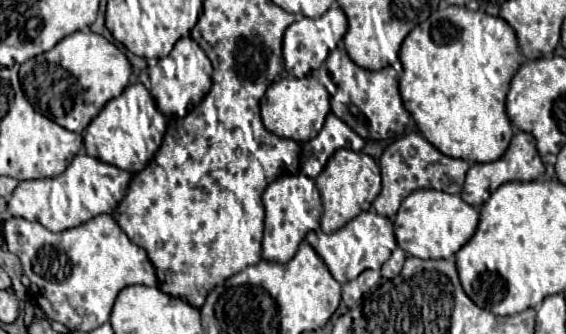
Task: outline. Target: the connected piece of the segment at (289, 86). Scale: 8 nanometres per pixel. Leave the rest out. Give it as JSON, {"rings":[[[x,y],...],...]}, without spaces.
{"rings":[[[283,77],[283,79],[273,81],[271,87],[267,89],[261,101],[261,119],[263,119],[263,125],[271,133],[293,139],[297,143],[305,143],[321,131],[321,125],[331,109],[329,101],[331,101],[331,95],[319,83],[319,79],[315,79],[315,77],[303,77],[303,79]]]}

